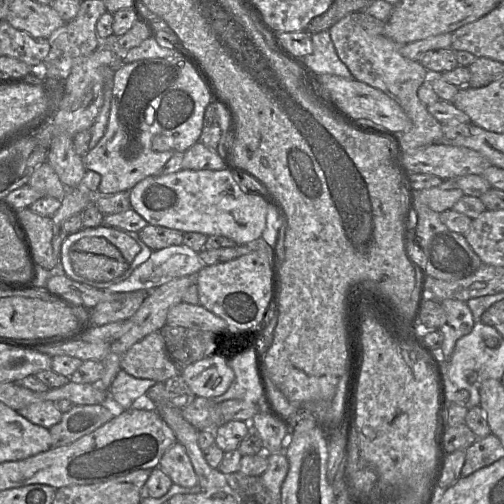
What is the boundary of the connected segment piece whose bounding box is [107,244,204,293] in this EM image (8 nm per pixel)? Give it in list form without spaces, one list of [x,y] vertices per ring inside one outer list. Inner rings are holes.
[[[174,245],[153,251],[150,258],[135,269],[124,282],[107,288],[124,293],[136,290],[154,290],[183,276],[196,276],[204,267],[197,252],[186,245]]]

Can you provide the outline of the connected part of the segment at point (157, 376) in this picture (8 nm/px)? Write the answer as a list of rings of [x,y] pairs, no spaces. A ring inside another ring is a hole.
[[[153,332],[135,343],[122,357],[121,369],[138,379],[165,382],[178,375],[178,369],[168,356],[160,332]]]

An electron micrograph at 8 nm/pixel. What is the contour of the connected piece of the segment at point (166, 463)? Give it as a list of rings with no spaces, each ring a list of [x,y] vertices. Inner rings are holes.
[[[176,442],[162,456],[159,466],[174,484],[191,488],[199,484],[199,479],[192,466],[185,447]]]

